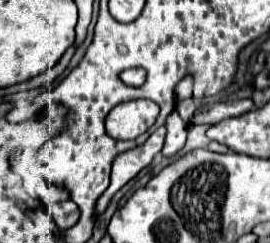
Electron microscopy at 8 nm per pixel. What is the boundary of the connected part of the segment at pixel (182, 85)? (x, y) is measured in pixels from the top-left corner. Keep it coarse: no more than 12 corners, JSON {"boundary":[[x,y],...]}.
{"boundary":[[185,76],[175,88],[177,100],[193,94],[193,76]]}

